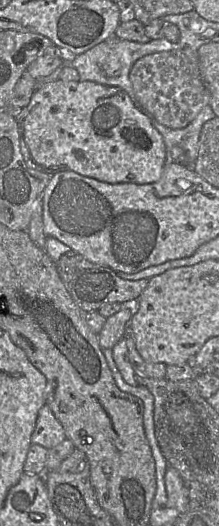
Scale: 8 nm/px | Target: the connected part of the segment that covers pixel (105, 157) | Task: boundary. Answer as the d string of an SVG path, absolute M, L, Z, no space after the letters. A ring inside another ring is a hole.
M60 79L38 85L16 121L25 161L49 175L73 171L111 184L149 184L161 178L167 163L162 135L116 86Z

